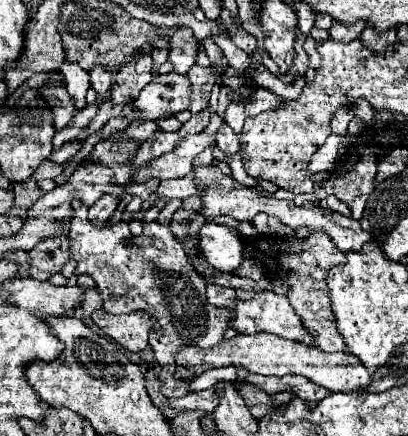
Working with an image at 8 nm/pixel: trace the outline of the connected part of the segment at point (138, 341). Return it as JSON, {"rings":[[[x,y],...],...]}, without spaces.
{"rings":[[[99,308],[91,314],[91,318],[107,336],[131,352],[141,352],[147,348],[147,336],[151,330],[155,330],[155,322],[151,322],[149,314],[143,310],[113,316]]]}

